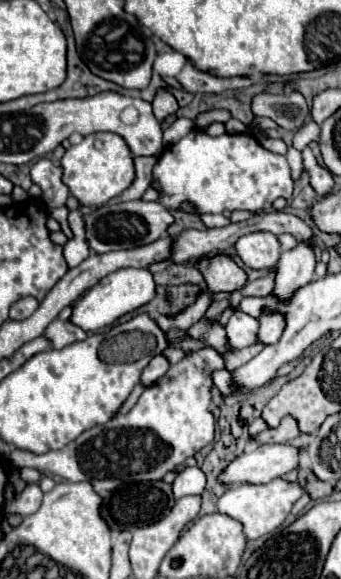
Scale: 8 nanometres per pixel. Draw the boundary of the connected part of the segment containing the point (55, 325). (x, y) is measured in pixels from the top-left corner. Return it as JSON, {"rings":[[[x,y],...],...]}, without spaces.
{"rings":[[[54,319],[50,323],[50,327],[46,327],[44,331],[44,337],[50,341],[52,349],[62,349],[74,341],[82,341],[88,337],[86,331],[82,331],[78,325],[70,323],[70,321],[60,321],[60,319]]]}

